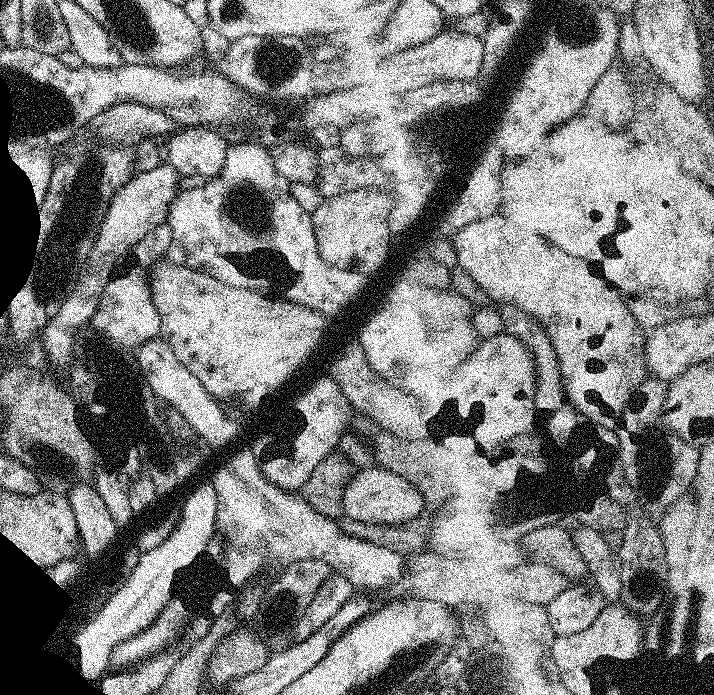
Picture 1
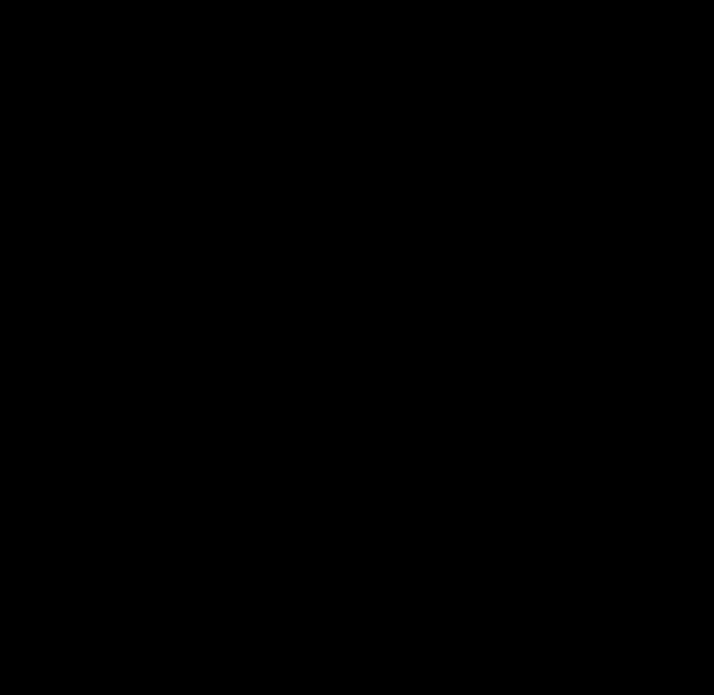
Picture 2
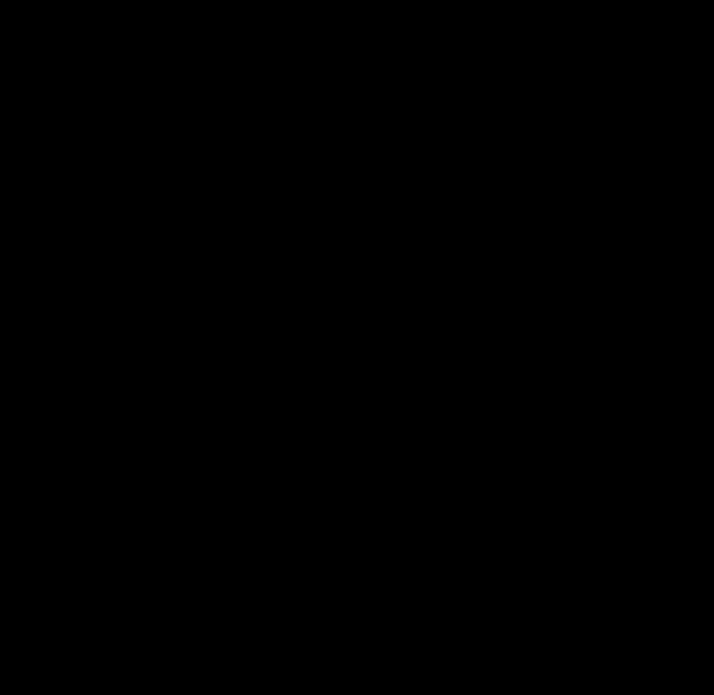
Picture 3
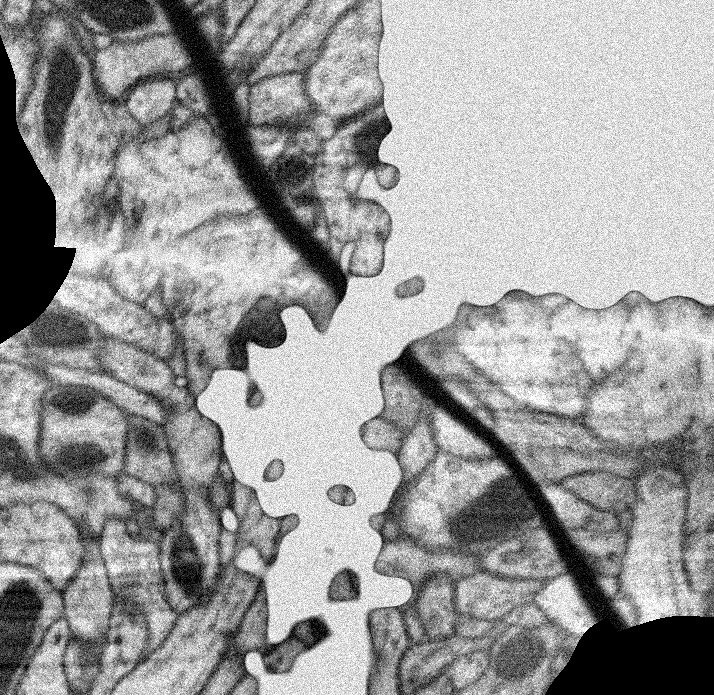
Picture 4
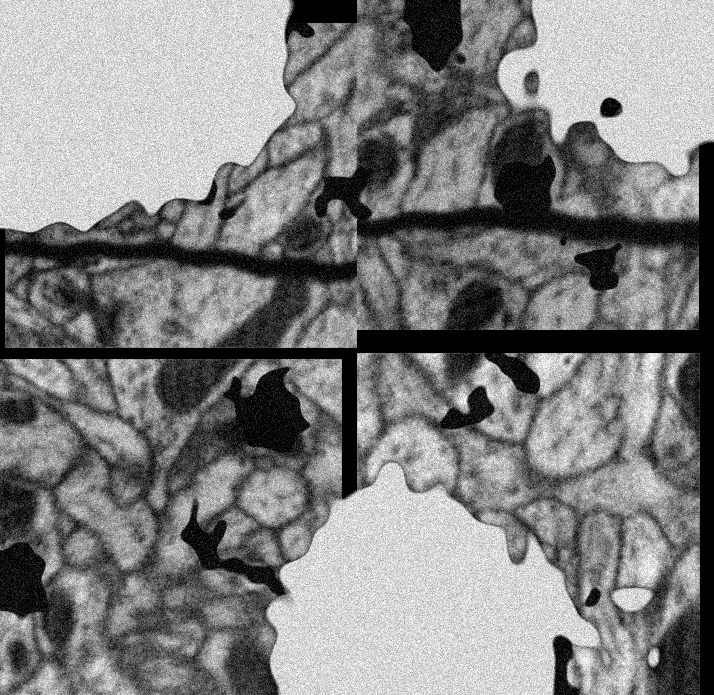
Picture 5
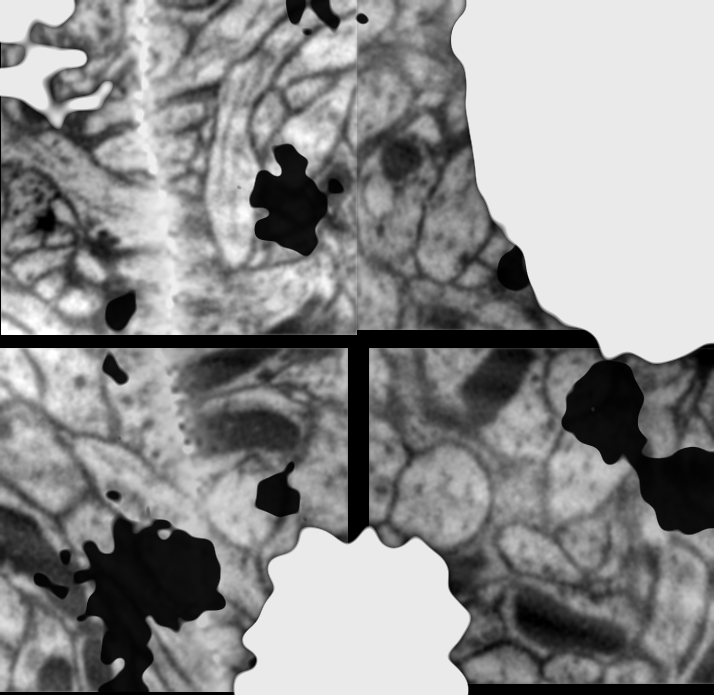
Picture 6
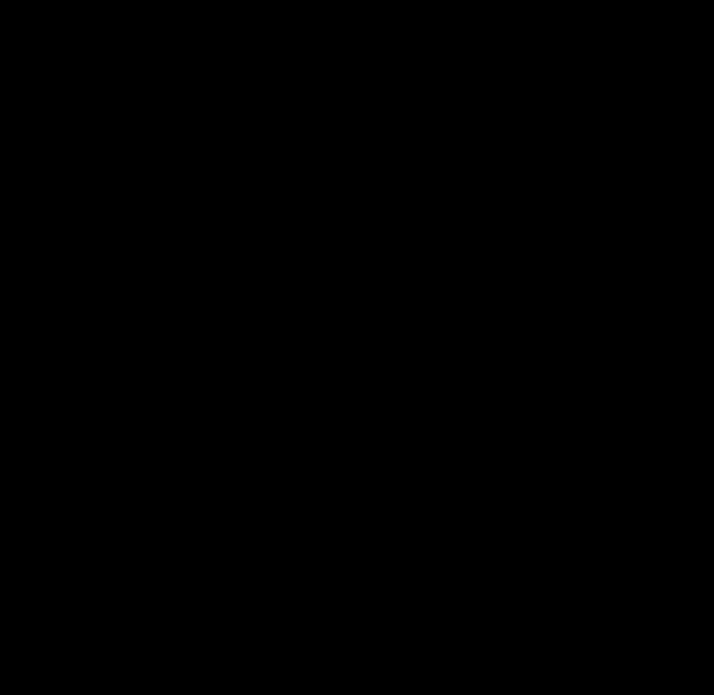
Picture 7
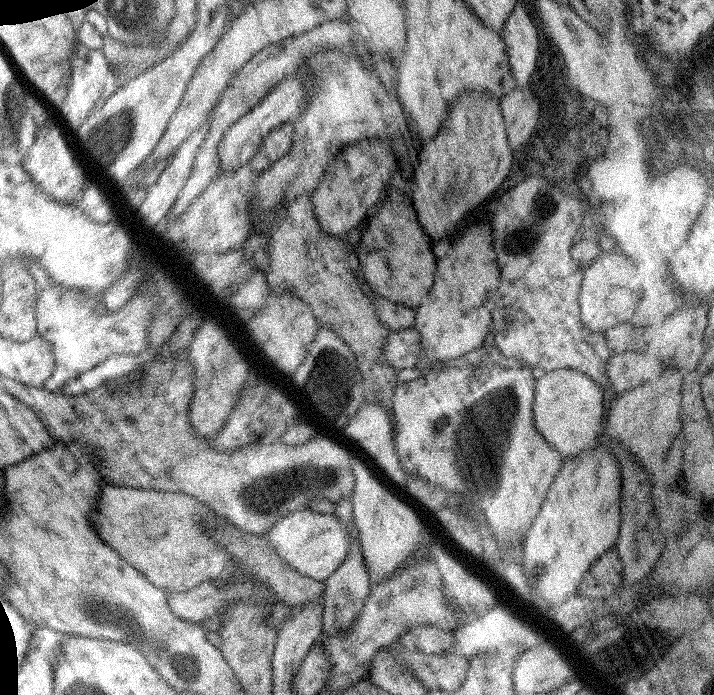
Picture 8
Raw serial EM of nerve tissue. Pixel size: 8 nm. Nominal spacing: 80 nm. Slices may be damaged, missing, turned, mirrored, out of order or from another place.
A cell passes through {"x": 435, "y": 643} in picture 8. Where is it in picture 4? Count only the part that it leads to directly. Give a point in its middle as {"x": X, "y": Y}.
{"x": 435, "y": 608}

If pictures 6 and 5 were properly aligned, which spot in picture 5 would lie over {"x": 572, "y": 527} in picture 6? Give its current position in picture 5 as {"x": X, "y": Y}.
{"x": 540, "y": 509}

